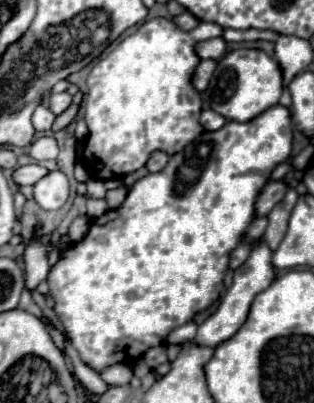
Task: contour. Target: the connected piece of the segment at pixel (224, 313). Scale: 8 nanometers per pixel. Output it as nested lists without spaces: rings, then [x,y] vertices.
[[[259,244],[259,246],[253,248],[253,252],[247,258],[247,262],[241,268],[235,270],[233,286],[221,298],[221,304],[219,304],[217,312],[199,326],[197,336],[193,338],[193,342],[197,342],[197,346],[217,348],[221,342],[225,342],[225,338],[231,338],[243,326],[243,322],[245,322],[245,318],[249,314],[249,306],[251,306],[253,298],[261,290],[267,290],[273,280],[275,280],[275,270],[273,270],[273,264],[271,264],[271,250],[267,248],[267,244]]]

